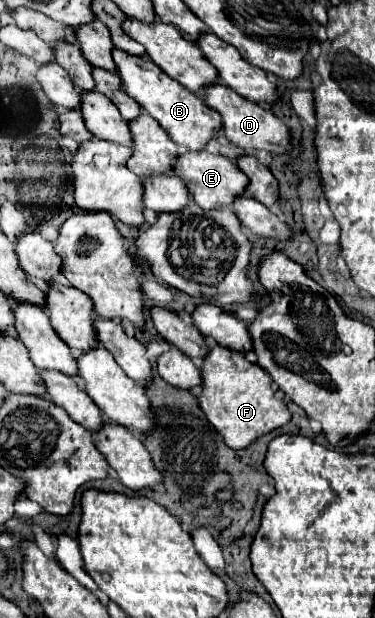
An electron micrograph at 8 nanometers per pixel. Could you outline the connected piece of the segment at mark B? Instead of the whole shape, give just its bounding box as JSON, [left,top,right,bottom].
[113,49,221,151]

